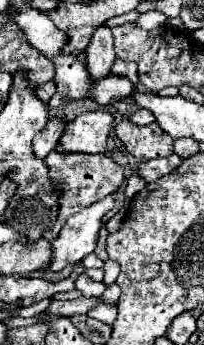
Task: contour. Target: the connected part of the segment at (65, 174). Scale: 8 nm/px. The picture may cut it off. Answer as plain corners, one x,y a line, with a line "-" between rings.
53,150
47,154
45,162
49,164
49,172
53,172
53,180
57,180
63,188
61,212
57,216
57,224
51,228
51,232
45,232
45,236
43,236
49,242
53,242
59,236
59,230
69,216
73,216
81,208
89,206
93,200
99,200
101,196
115,192
123,182
123,168
105,154
93,154
93,156
91,154
63,154
63,152

